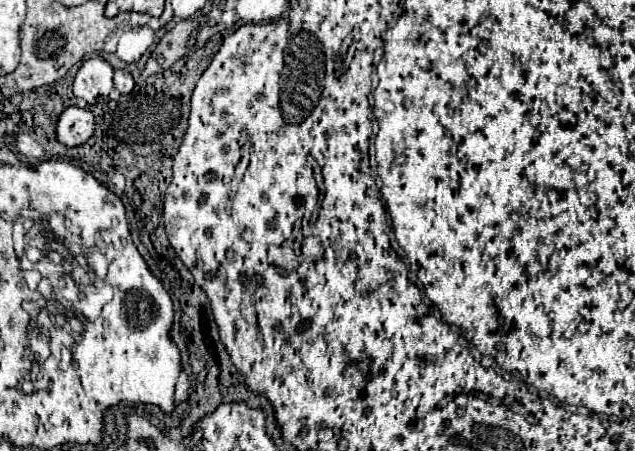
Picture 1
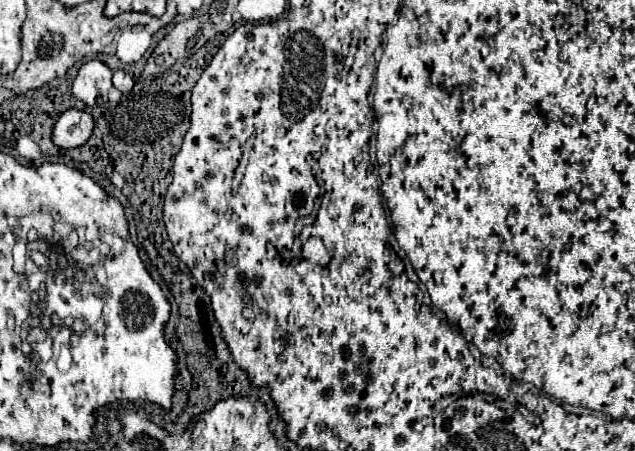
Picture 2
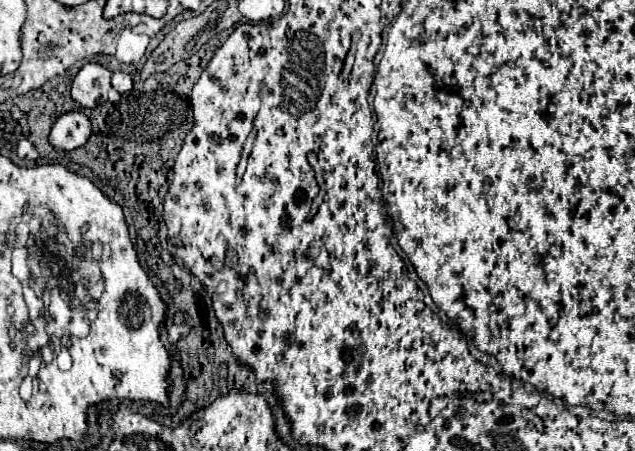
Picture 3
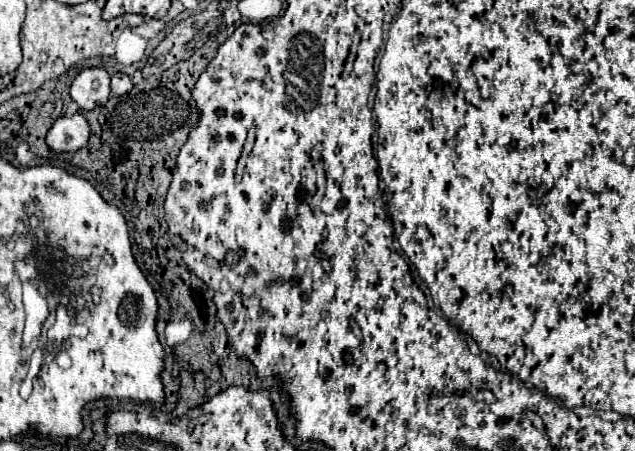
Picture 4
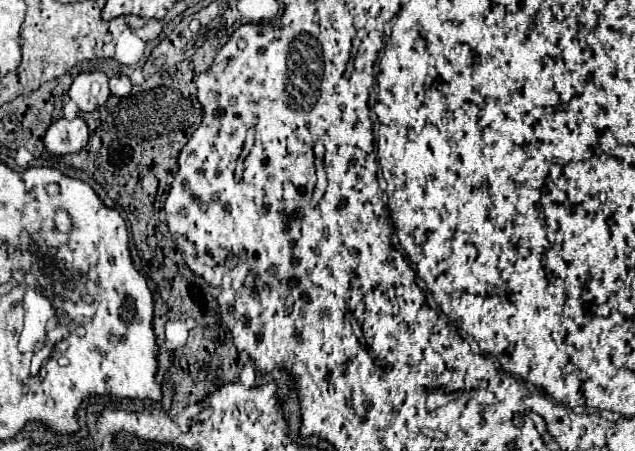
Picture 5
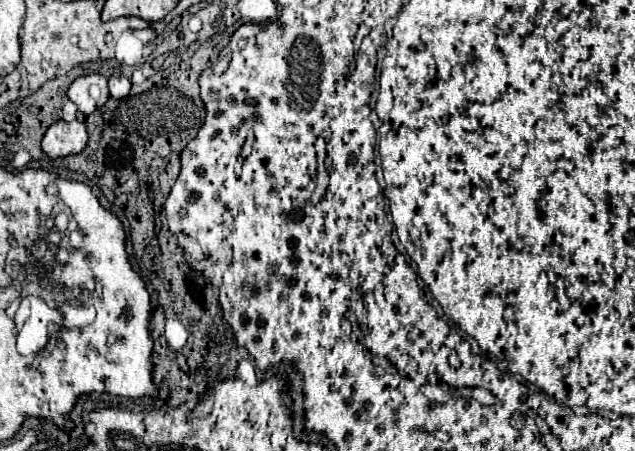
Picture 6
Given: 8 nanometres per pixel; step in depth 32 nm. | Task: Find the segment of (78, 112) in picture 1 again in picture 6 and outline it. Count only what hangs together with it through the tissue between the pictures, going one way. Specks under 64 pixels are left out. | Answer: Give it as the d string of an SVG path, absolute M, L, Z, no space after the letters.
M58 120L46 130L42 138L42 152L48 158L64 158L82 152L86 142L88 142L86 126L80 120L72 122Z

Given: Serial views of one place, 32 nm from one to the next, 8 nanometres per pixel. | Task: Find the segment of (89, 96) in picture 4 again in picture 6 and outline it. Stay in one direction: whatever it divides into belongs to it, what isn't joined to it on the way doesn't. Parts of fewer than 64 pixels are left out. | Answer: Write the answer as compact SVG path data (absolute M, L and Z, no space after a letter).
M86 74L72 82L68 88L68 98L78 106L78 110L88 116L102 108L108 100L108 82L100 74Z

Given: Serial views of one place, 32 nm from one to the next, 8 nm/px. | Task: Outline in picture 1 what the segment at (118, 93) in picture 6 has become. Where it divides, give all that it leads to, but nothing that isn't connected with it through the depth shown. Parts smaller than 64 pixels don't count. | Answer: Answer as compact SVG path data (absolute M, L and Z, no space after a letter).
M116 70L114 72L114 86L122 92L122 94L130 94L132 88L134 88L134 78L124 72L124 70Z

